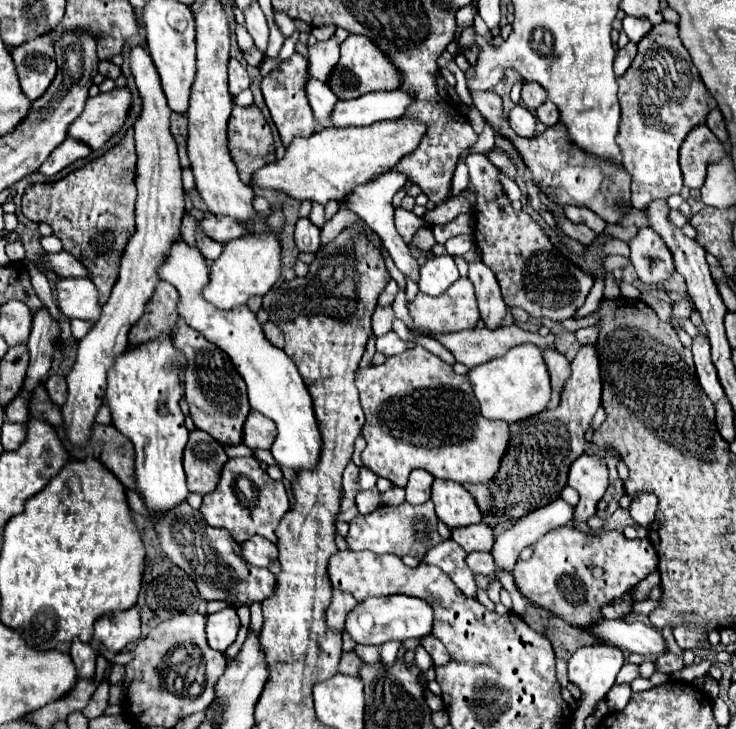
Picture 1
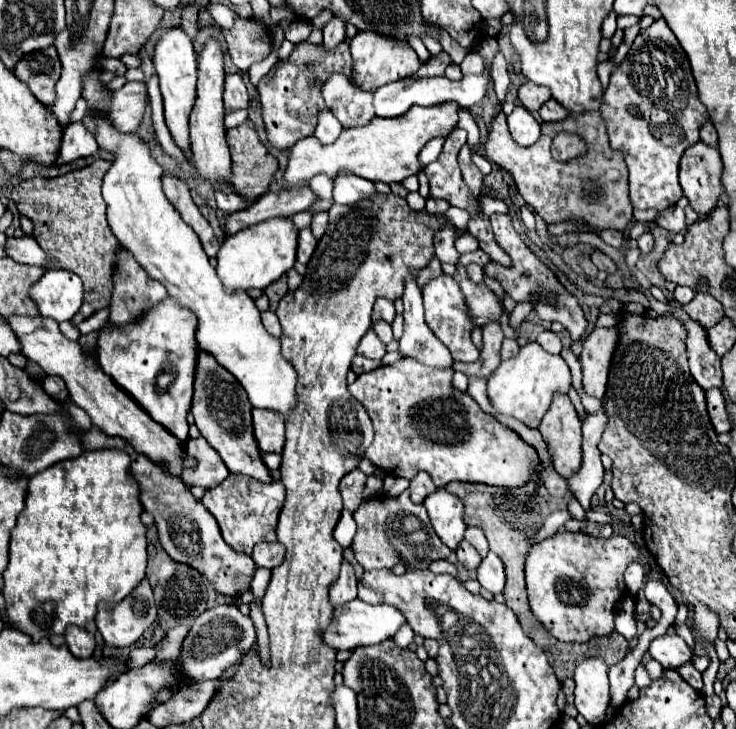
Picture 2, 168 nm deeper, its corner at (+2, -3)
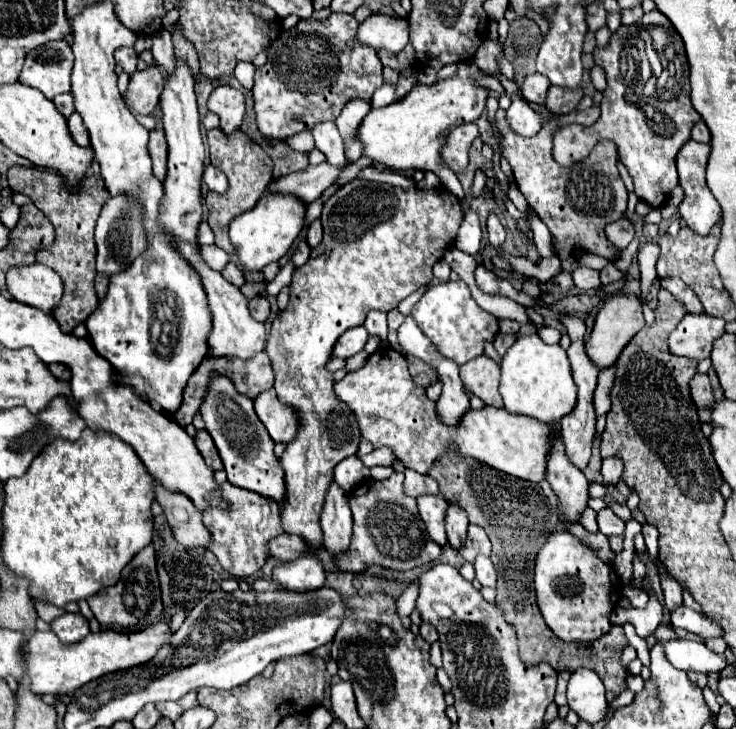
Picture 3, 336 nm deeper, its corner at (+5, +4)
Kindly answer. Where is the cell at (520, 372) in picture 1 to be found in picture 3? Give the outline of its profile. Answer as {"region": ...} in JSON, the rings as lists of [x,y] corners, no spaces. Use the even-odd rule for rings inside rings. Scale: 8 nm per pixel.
{"region":[[[537,334],[519,336],[501,360],[501,384],[505,410],[519,416],[529,416],[539,422],[559,420],[575,406],[575,384],[565,350],[559,344],[545,344]]]}

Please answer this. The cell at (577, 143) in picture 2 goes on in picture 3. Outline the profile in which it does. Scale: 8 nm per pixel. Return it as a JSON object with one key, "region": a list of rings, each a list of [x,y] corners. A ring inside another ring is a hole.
{"region":[[[647,14],[641,26],[637,26],[637,32],[631,26],[621,26],[617,32],[613,32],[607,48],[595,48],[595,64],[601,64],[607,72],[601,116],[589,128],[578,124],[561,126],[553,138],[553,158],[557,164],[567,168],[587,158],[599,140],[613,140],[619,146],[619,160],[633,178],[637,198],[651,204],[651,208],[659,208],[679,186],[675,156],[691,138],[691,128],[701,120],[701,116],[689,100],[689,64],[679,34],[669,24],[663,26],[667,30],[663,50],[659,52],[663,72],[659,78],[655,78],[645,56],[645,46],[637,44],[637,40],[631,44],[631,38],[645,36],[643,30],[647,30],[647,26],[657,28],[661,22],[655,20],[655,14]]]}

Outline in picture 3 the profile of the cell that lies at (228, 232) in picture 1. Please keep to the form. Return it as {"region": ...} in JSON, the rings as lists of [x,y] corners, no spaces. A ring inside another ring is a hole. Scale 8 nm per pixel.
{"region":[[[323,162],[319,166],[309,166],[307,170],[291,172],[279,180],[273,180],[267,192],[269,194],[291,194],[299,198],[303,204],[311,204],[323,194],[323,190],[327,190],[335,182],[337,176],[339,172],[335,172],[335,168],[331,168],[327,162]]]}

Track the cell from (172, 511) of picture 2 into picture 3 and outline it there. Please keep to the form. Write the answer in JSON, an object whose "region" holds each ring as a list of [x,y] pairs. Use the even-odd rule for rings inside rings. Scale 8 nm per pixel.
{"region":[[[159,480],[155,484],[155,500],[163,506],[163,514],[181,546],[197,548],[211,544],[211,532],[203,524],[201,510],[181,492],[169,492]]]}

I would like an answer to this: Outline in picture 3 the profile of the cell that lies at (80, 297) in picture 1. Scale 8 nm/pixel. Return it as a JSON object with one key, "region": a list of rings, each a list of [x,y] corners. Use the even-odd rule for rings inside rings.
{"region":[[[37,262],[31,266],[11,268],[11,274],[7,274],[7,286],[15,300],[43,308],[45,312],[51,312],[63,298],[61,276]]]}

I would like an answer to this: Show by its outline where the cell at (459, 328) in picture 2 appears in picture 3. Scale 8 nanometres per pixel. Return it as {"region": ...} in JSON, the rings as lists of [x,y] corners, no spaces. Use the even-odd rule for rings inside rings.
{"region":[[[463,280],[439,282],[427,288],[427,292],[421,296],[421,300],[411,310],[411,316],[417,320],[423,334],[431,338],[437,350],[443,356],[457,362],[459,366],[483,354],[483,344],[487,340],[493,340],[495,334],[499,332],[497,318],[491,316],[489,312],[483,312],[483,308],[479,308],[479,304],[473,300],[469,292],[469,286]]]}

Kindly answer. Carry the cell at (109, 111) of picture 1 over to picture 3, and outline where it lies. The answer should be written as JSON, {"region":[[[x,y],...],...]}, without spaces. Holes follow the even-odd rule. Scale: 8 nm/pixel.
{"region":[[[157,66],[147,68],[143,72],[137,70],[137,72],[131,74],[127,92],[123,94],[125,106],[131,112],[147,116],[157,106],[161,90],[163,90],[163,76],[161,76],[161,72],[159,72]]]}

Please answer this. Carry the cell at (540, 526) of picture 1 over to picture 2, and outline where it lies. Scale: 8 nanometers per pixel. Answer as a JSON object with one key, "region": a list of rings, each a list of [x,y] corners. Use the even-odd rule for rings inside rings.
{"region":[[[488,553],[484,559],[482,559],[482,563],[478,565],[478,569],[476,569],[476,573],[478,573],[478,581],[480,581],[480,585],[486,589],[486,591],[490,591],[492,595],[496,595],[496,593],[502,593],[502,589],[504,589],[504,565],[502,565],[502,561],[500,561],[500,557],[496,555],[496,553]]]}

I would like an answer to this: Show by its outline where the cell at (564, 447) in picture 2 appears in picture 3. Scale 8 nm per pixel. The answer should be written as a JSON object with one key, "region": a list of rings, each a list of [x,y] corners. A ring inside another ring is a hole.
{"region":[[[549,422],[549,428],[551,428],[551,450],[547,456],[547,482],[559,496],[565,518],[575,522],[577,512],[579,510],[583,512],[583,508],[587,508],[589,482],[585,474],[577,466],[573,466],[573,462],[567,458],[559,424]]]}

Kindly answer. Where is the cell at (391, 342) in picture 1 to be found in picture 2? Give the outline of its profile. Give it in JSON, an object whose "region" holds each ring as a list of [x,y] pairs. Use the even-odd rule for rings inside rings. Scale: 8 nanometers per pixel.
{"region":[[[370,329],[366,337],[362,337],[362,343],[358,343],[358,353],[368,357],[368,359],[376,359],[380,361],[386,355],[386,345],[378,339],[378,335]]]}

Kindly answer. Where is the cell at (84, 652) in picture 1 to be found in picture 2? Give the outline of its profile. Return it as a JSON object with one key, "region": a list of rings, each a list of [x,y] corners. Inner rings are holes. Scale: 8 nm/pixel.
{"region":[[[66,627],[64,639],[66,639],[70,653],[74,653],[76,657],[90,657],[96,647],[94,637],[82,627]]]}

